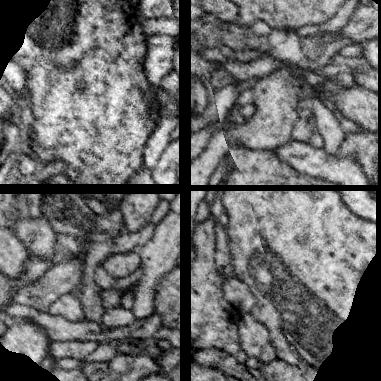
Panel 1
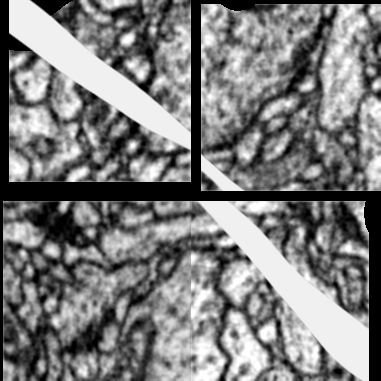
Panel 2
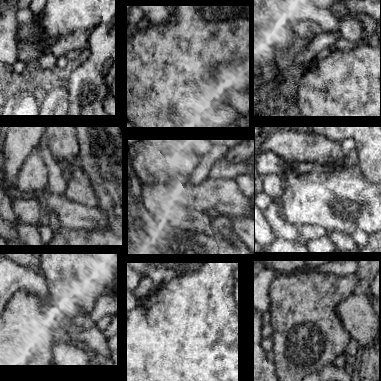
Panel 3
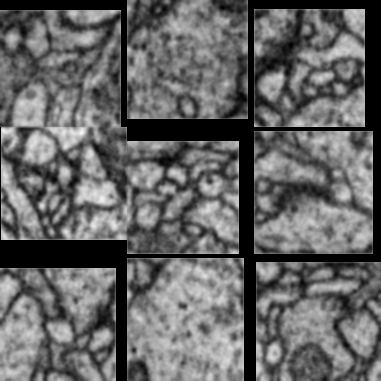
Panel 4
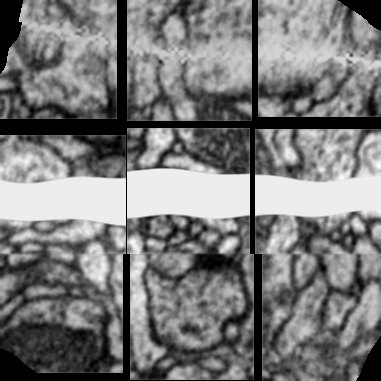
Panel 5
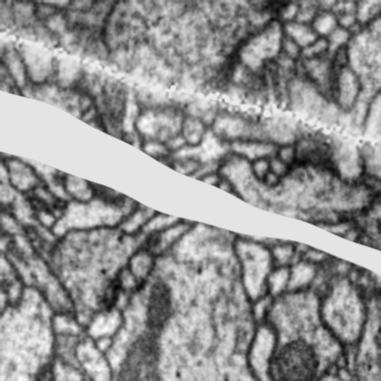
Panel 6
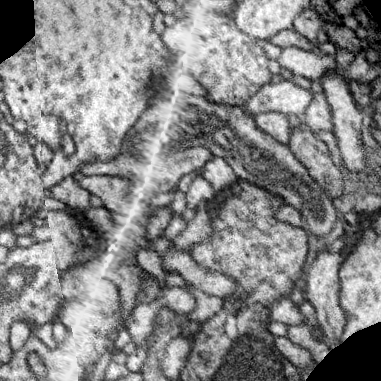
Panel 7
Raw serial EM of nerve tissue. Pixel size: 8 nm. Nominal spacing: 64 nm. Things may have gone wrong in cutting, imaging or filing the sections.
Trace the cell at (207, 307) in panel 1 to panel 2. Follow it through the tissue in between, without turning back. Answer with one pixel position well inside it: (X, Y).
(82, 309)

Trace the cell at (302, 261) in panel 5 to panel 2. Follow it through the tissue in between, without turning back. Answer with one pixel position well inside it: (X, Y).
(82, 213)

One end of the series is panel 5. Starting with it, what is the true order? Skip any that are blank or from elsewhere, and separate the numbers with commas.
5, 7, 3, 4, 6, 1, 2

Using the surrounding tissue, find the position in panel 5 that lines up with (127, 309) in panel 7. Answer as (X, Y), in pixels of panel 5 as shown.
(58, 239)

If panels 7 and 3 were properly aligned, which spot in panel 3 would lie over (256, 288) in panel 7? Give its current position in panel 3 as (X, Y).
(169, 56)

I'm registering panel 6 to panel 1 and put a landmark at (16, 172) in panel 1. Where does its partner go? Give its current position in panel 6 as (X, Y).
(87, 6)

